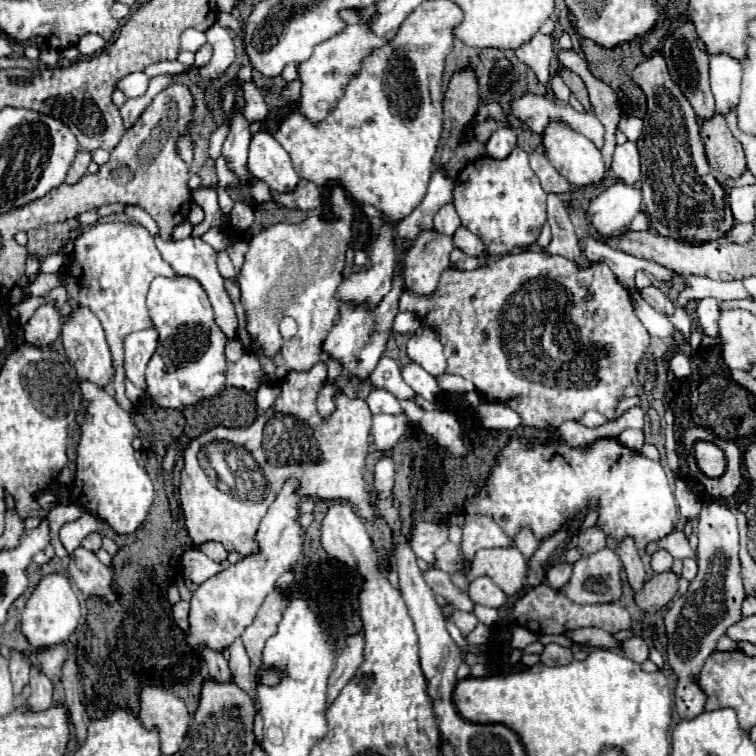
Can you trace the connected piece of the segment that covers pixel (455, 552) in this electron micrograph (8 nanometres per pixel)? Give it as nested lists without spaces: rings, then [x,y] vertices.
[[[446,542],[444,546],[440,546],[436,550],[436,568],[444,570],[448,574],[466,572],[468,570],[468,560],[464,560],[464,556],[460,556],[460,544]]]

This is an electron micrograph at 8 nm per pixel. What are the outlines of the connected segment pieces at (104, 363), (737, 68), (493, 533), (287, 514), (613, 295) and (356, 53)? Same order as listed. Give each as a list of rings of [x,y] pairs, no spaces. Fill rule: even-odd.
[[[78,308],[68,318],[68,322],[62,326],[62,342],[64,342],[64,350],[66,350],[68,360],[76,368],[78,380],[88,380],[88,382],[96,384],[98,388],[106,388],[112,382],[114,368],[112,368],[110,346],[106,342],[106,336],[104,336],[100,320],[88,308]]]
[[[728,54],[710,56],[710,84],[716,98],[716,112],[726,114],[736,108],[740,100],[740,82],[742,82],[742,62]]]
[[[466,514],[464,520],[464,536],[462,536],[462,554],[466,558],[474,558],[476,550],[480,548],[494,548],[502,546],[508,548],[512,546],[512,536],[492,520],[492,516],[476,516],[476,514]]]
[[[288,480],[260,524],[256,536],[260,550],[232,564],[230,568],[212,576],[196,588],[190,602],[188,646],[208,646],[222,652],[234,642],[234,638],[244,632],[246,626],[252,624],[260,604],[274,590],[274,582],[278,580],[278,576],[288,572],[290,566],[302,556],[304,538],[300,536],[300,526],[294,520],[300,502],[300,496],[296,496],[296,482]]]
[[[540,252],[506,254],[500,260],[490,260],[484,266],[470,270],[470,272],[464,272],[458,268],[446,268],[440,274],[438,288],[436,288],[436,292],[432,292],[432,296],[416,296],[416,292],[406,290],[400,296],[398,308],[402,312],[406,312],[406,310],[414,312],[424,326],[434,328],[438,332],[440,342],[444,346],[446,364],[448,364],[446,372],[458,374],[458,376],[470,380],[476,386],[476,392],[486,396],[486,402],[498,402],[498,404],[518,412],[522,426],[532,426],[532,428],[540,428],[540,430],[546,430],[550,426],[558,428],[566,420],[580,420],[588,410],[598,410],[606,418],[612,418],[622,390],[626,386],[630,386],[636,378],[636,366],[638,366],[638,362],[648,346],[648,338],[650,338],[646,328],[640,324],[640,320],[636,318],[636,314],[632,310],[628,290],[622,284],[618,284],[614,272],[606,264],[592,264],[588,268],[578,268],[574,262],[570,262],[562,256],[544,256]]]
[[[372,8],[370,10],[360,10],[360,12],[352,12],[352,10],[344,10],[342,12],[342,18],[346,20],[346,30],[340,32],[338,36],[326,40],[326,42],[320,42],[316,48],[314,48],[314,54],[302,62],[298,66],[298,74],[300,74],[300,80],[302,80],[302,90],[300,90],[300,112],[310,118],[312,122],[320,122],[328,116],[328,112],[336,106],[338,98],[342,96],[344,92],[344,86],[348,84],[348,80],[358,74],[360,70],[360,62],[364,56],[368,56],[370,50],[374,48],[380,48],[386,38],[384,36],[374,36],[370,30],[368,30],[368,24],[370,24],[370,18],[372,18]]]

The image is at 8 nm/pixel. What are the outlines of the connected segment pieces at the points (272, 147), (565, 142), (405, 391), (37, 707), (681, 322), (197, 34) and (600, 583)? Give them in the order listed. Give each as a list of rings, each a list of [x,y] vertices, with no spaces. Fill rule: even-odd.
[[[264,130],[256,132],[252,138],[248,170],[252,176],[266,182],[276,192],[290,192],[300,182],[288,152],[280,146],[280,142],[276,142],[272,134]]]
[[[552,120],[552,124],[548,124],[548,128],[544,128],[542,142],[544,142],[550,164],[568,182],[572,182],[576,186],[590,186],[590,184],[598,184],[606,176],[606,166],[602,162],[600,150],[586,136],[580,136],[580,132],[572,132],[572,128],[564,128],[564,124],[560,124],[560,120]]]
[[[388,356],[380,358],[376,370],[370,374],[370,382],[376,388],[392,392],[399,400],[414,400],[415,398],[415,392],[402,380],[400,366],[396,364],[396,360],[392,360]]]
[[[32,668],[30,672],[30,688],[32,688],[32,694],[26,698],[24,706],[30,710],[30,712],[44,712],[52,706],[52,682],[42,676],[36,668]]]
[[[676,306],[676,312],[672,312],[672,316],[668,316],[668,320],[670,320],[672,326],[678,328],[682,334],[690,336],[690,320],[688,320],[686,312],[684,312],[680,306]]]
[[[188,28],[188,30],[182,32],[182,38],[180,38],[180,48],[182,50],[196,52],[202,44],[206,44],[206,34],[204,32],[194,30],[194,28]]]
[[[602,548],[580,558],[572,566],[572,576],[562,592],[576,604],[610,604],[622,594],[618,556]]]

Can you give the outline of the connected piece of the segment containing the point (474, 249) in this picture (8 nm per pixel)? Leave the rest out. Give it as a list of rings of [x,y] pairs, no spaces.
[[[460,228],[460,230],[454,234],[454,244],[456,244],[456,248],[460,248],[462,252],[466,252],[466,254],[470,254],[470,256],[476,256],[476,258],[484,258],[484,254],[486,254],[484,242],[482,242],[476,234],[468,232],[466,228]]]

